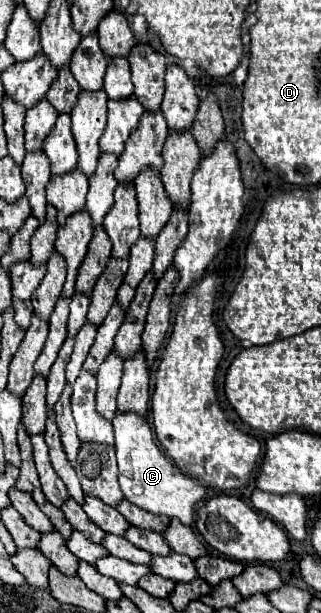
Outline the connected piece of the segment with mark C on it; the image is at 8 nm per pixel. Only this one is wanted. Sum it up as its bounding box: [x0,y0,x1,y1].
[112,412,206,526]

